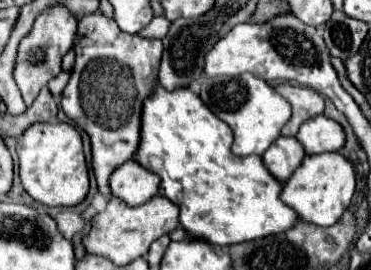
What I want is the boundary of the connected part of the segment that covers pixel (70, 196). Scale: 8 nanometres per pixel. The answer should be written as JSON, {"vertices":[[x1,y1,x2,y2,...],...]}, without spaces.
{"vertices":[[35,123,17,141,19,175,23,189,49,207,79,205,89,191,87,163,79,131,69,123]]}

